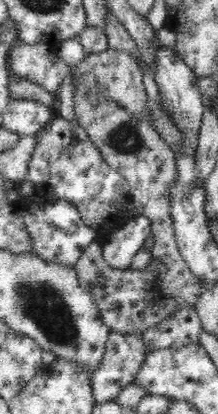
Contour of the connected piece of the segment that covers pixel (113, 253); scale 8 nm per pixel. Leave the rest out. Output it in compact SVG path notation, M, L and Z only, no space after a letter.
M134 211L134 216L128 222L123 222L119 229L102 240L104 261L114 269L130 269L134 256L151 234L150 220Z

